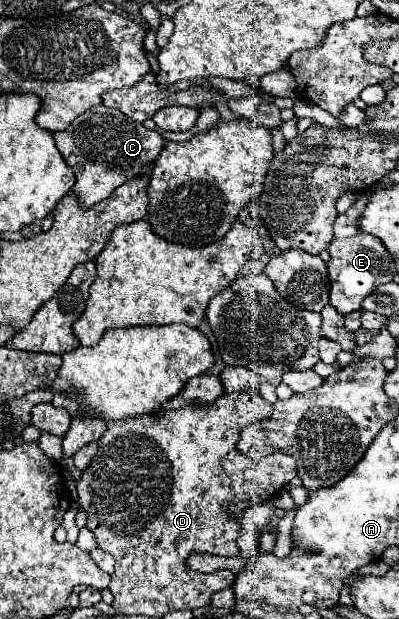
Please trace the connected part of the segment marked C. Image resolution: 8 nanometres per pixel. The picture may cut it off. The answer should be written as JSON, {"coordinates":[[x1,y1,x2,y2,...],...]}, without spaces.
{"coordinates":[[93,106,81,114,69,128,53,134,57,148,67,160,67,166,73,168,75,186,73,194,77,196,81,208,91,208,101,200,109,198,115,188,121,184,139,178,147,172,147,166,161,154,165,142,155,130,147,130,143,124,137,124,125,118,119,110]]}

